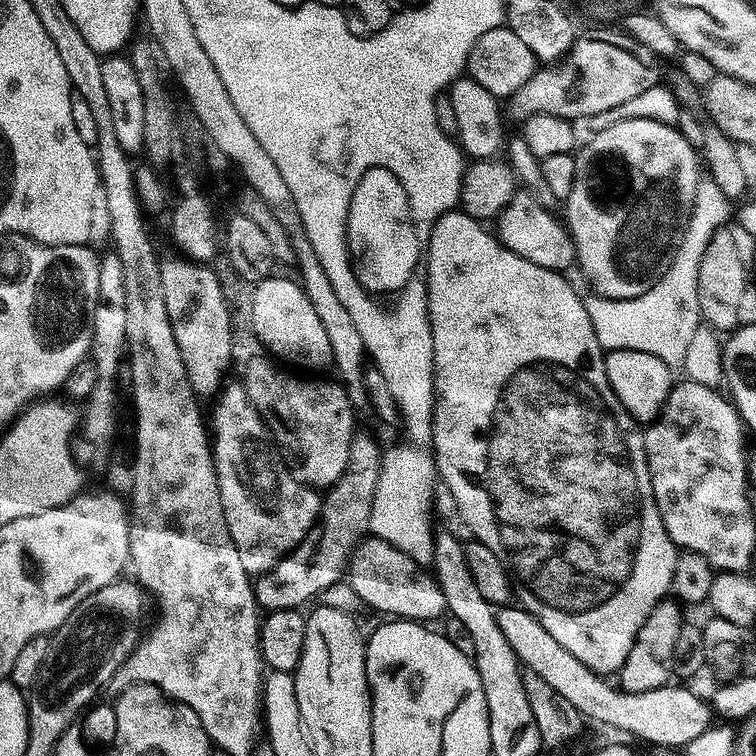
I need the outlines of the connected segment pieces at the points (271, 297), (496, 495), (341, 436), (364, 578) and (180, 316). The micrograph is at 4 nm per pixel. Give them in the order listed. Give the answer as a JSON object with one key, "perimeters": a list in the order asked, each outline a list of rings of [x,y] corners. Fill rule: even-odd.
{"perimeters":[[[[273,278],[255,285],[252,293],[250,323],[263,347],[277,361],[296,370],[333,367],[334,349],[330,346],[330,338],[322,327],[322,322],[318,319],[318,313],[314,310],[310,298],[297,281],[295,284],[292,280]]],[[[463,210],[445,212],[440,217],[440,221],[434,226],[432,241],[428,247],[428,309],[430,310],[430,322],[432,323],[432,333],[434,334],[434,362],[436,363],[436,421],[432,424],[430,444],[434,449],[436,471],[443,487],[444,484],[448,487],[448,492],[452,495],[452,500],[456,503],[456,508],[460,511],[460,516],[464,519],[465,526],[473,532],[472,536],[477,541],[488,546],[498,558],[504,561],[504,565],[512,579],[514,596],[518,601],[519,607],[523,608],[525,612],[530,613],[538,622],[542,622],[542,626],[546,626],[546,630],[550,630],[550,635],[564,649],[570,650],[570,654],[574,654],[574,658],[578,658],[578,662],[582,662],[582,666],[586,666],[598,676],[612,678],[623,670],[624,663],[630,658],[630,652],[634,649],[635,640],[638,639],[639,632],[642,630],[644,623],[650,618],[654,609],[669,599],[675,582],[678,547],[671,540],[670,534],[667,533],[666,526],[663,524],[662,514],[659,513],[658,502],[655,501],[654,486],[651,482],[650,466],[647,462],[646,446],[644,445],[645,433],[642,431],[641,425],[633,420],[632,415],[622,406],[622,402],[618,402],[618,398],[610,386],[610,378],[606,374],[606,353],[604,347],[598,342],[598,334],[594,334],[594,322],[590,322],[590,314],[584,305],[585,297],[583,295],[579,296],[572,288],[566,289],[564,296],[559,296],[552,288],[566,287],[568,284],[567,279],[569,278],[567,275],[551,272],[542,266],[534,266],[534,262],[526,262],[526,258],[514,254],[504,244],[500,243],[493,233],[491,236],[484,228],[487,227],[481,221],[475,220],[472,216],[467,216]],[[448,288],[464,288],[464,292],[468,296],[448,296],[444,300],[444,295],[447,294]]],[[[264,354],[249,362],[243,372],[242,383],[248,391],[250,402],[259,410],[260,417],[268,423],[268,429],[272,431],[276,443],[291,457],[294,464],[294,459],[296,459],[295,467],[298,469],[300,479],[308,487],[317,490],[333,488],[338,482],[338,478],[342,478],[342,474],[346,474],[346,466],[350,466],[350,450],[358,435],[358,429],[356,429],[358,412],[351,398],[348,397],[348,389],[335,379],[333,379],[334,381],[307,380],[304,377],[307,375],[297,374]]],[[[365,538],[360,541],[348,566],[347,579],[361,605],[365,609],[368,607],[381,612],[384,618],[417,622],[443,621],[448,612],[446,597],[435,575],[385,540]]],[[[187,258],[180,260],[165,259],[160,266],[162,286],[166,298],[166,310],[170,314],[170,322],[174,330],[174,338],[178,338],[178,350],[182,350],[182,362],[186,366],[186,374],[194,386],[197,397],[215,397],[225,387],[229,379],[228,371],[234,368],[232,359],[232,332],[234,313],[228,303],[228,298],[223,296],[222,287],[213,269],[203,263],[193,263]]]]}

